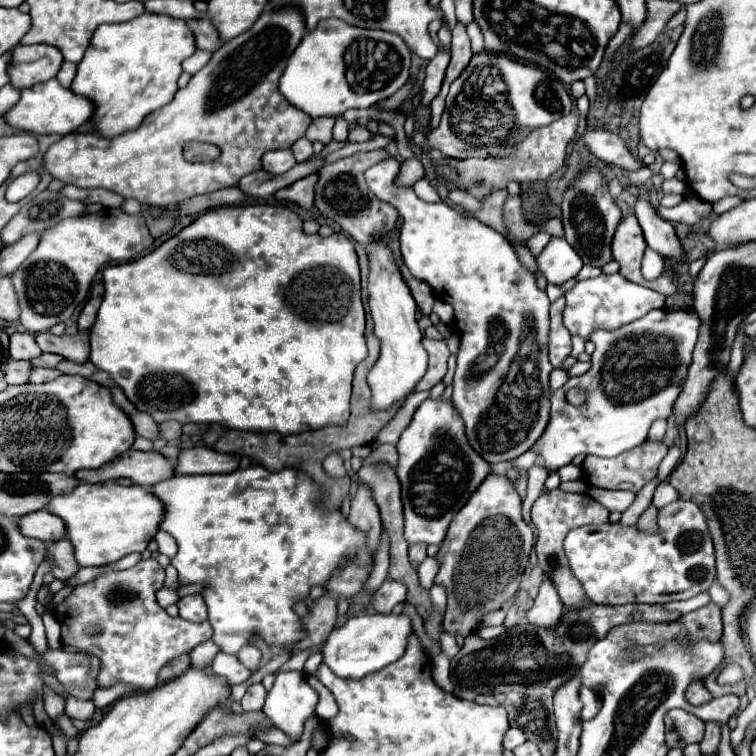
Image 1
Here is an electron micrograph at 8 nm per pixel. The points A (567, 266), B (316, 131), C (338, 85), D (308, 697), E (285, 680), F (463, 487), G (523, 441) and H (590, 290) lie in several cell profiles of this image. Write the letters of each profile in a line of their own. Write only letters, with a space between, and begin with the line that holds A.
A
B
C
D E
F
G
H

